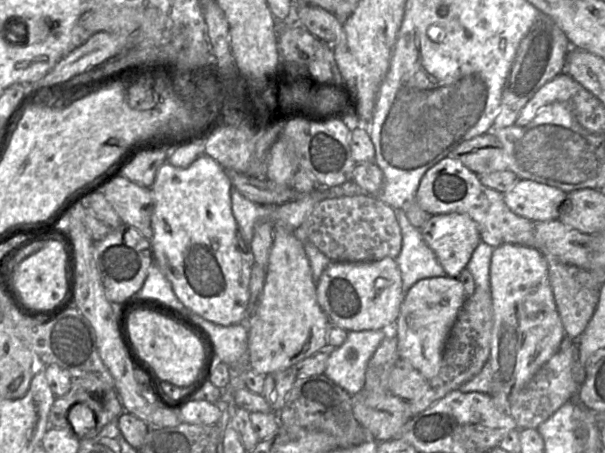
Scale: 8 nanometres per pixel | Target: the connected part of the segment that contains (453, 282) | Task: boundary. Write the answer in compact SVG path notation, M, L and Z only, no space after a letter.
M447 275L420 279L405 293L392 332L397 340L399 358L410 363L426 380L434 378L440 370L446 340L466 301L466 297L463 284L457 277Z

